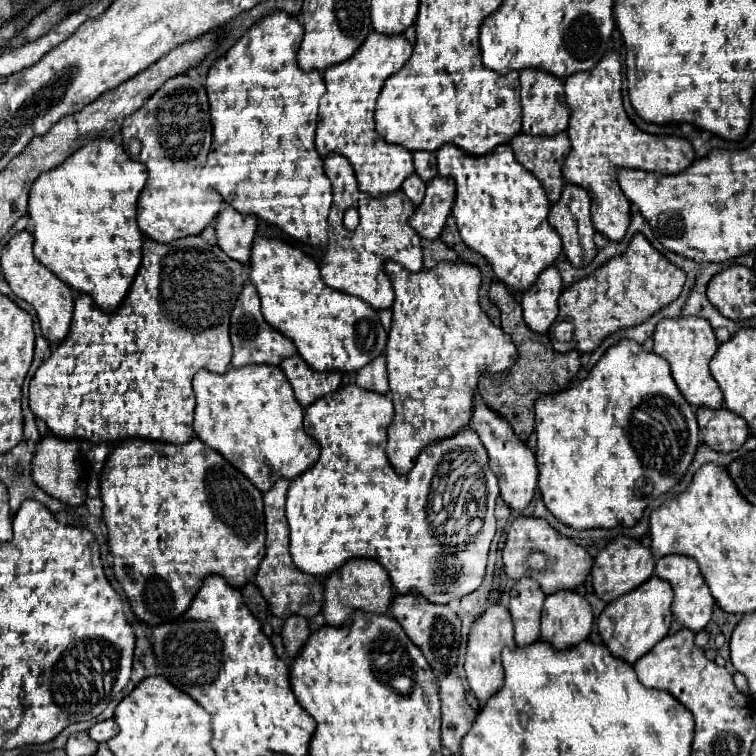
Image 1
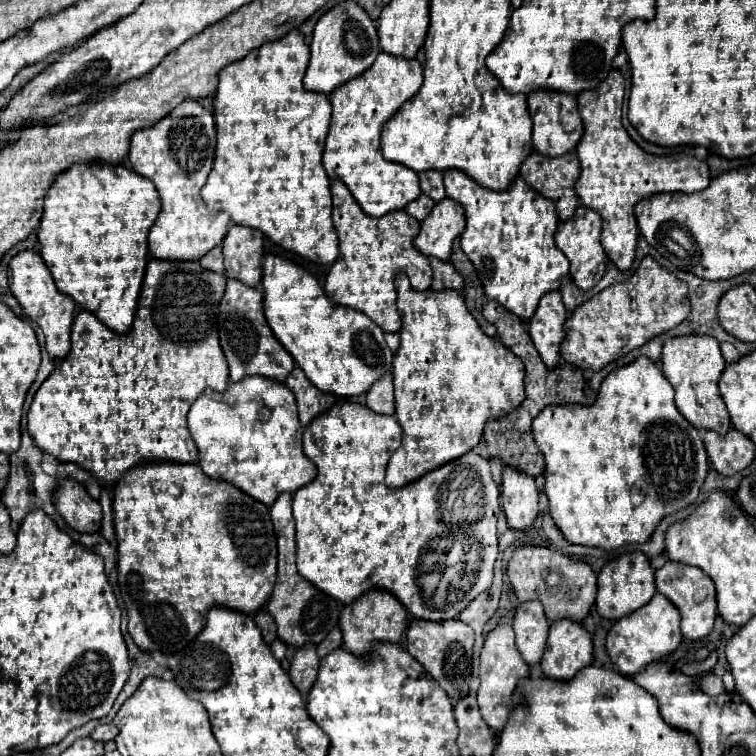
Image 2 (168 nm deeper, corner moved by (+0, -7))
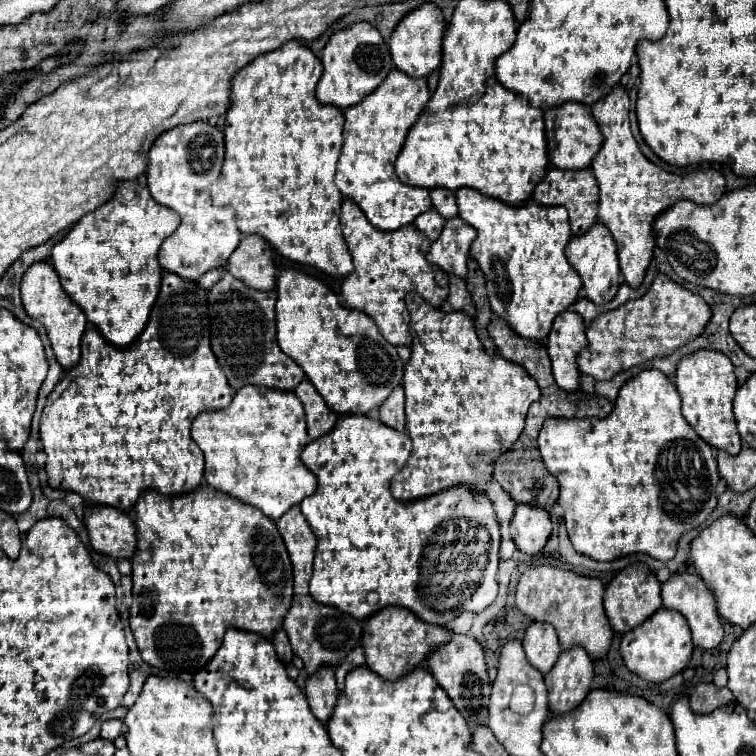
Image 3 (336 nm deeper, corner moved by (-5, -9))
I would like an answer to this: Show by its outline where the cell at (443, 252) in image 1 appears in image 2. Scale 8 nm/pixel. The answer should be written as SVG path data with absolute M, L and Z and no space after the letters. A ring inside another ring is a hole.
M429 258L433 266L433 290L463 290L463 278L457 274L457 270L449 262L441 262L435 258Z

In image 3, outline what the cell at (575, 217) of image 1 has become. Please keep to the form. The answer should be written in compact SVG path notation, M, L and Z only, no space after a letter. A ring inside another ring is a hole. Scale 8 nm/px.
M596 222L596 224L592 224L592 228L588 228L588 232L584 232L584 236L574 236L566 244L566 258L574 266L574 270L580 274L584 294L588 300L592 300L594 304L602 304L602 302L608 302L616 296L616 290L620 286L616 242L604 224Z

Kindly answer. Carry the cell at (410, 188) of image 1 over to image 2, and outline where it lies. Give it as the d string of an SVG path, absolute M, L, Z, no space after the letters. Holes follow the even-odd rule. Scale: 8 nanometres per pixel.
M421 194L415 202L411 202L411 206L407 206L407 214L411 214L415 220L423 222L427 218L427 214L431 212L431 208L435 206L435 202L431 202L431 198L427 198L425 194Z

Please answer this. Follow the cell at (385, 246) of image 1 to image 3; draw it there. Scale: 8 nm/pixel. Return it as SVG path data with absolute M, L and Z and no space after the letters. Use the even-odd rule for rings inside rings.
M350 200L342 202L342 232L354 260L354 270L342 280L340 302L346 308L366 312L390 344L410 346L412 338L408 330L408 310L404 304L406 294L418 292L432 306L440 306L448 296L448 274L426 260L426 252L430 248L428 236L424 236L424 232L414 224L398 228L396 232L380 232L364 220L364 212L360 212L360 208Z

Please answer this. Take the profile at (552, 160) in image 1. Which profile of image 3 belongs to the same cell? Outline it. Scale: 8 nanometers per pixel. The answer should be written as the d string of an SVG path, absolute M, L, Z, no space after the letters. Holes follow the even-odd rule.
M550 168L542 182L534 188L532 198L542 206L564 206L570 214L570 226L572 234L584 234L594 222L596 222L596 208L598 208L598 186L596 178L590 168L582 170L560 170Z

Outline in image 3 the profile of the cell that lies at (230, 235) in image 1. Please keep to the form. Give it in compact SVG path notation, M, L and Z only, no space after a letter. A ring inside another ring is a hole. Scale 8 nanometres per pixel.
M244 236L228 258L228 272L256 290L272 290L276 284L272 246L262 236Z

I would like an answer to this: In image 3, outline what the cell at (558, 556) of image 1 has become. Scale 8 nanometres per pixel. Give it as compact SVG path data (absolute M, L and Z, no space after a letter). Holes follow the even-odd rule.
M528 566L516 586L516 606L528 614L532 620L550 622L560 638L562 648L572 648L580 644L596 660L606 656L612 640L612 628L608 624L604 606L604 584L592 576L580 576L556 566Z

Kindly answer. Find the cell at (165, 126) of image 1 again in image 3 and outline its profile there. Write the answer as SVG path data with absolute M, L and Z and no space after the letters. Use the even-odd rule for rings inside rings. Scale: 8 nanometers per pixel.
M192 122L188 126L176 126L164 132L162 136L158 136L148 152L146 178L148 178L148 188L150 188L152 198L158 204L164 204L172 208L174 212L178 212L182 218L178 230L162 242L158 260L164 270L178 274L184 280L198 280L210 268L224 266L242 238L235 223L236 210L228 204L226 194L220 186L222 160L224 160L224 134L216 126L210 126L208 122Z

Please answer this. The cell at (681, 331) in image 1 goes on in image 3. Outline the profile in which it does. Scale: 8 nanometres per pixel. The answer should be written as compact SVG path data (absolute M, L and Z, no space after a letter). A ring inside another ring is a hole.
M714 350L692 352L678 362L674 384L682 398L682 414L688 424L698 432L698 436L714 448L724 448L728 454L738 454L742 442L732 414L732 398L738 382L730 358Z

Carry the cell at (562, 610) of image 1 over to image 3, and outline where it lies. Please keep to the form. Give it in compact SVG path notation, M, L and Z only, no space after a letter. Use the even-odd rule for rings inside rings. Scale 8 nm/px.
M582 646L562 650L552 670L546 674L548 702L554 714L574 710L590 690L594 660Z

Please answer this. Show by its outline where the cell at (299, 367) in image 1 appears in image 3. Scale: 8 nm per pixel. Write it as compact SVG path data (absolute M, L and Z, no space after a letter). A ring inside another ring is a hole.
M304 378L294 388L294 394L304 404L306 422L308 422L308 436L312 440L320 438L322 434L326 434L328 430L334 428L334 424L338 420L338 414L332 412L332 408L328 408L328 404L324 404L324 398L316 392L316 388L312 386L312 382L308 378Z

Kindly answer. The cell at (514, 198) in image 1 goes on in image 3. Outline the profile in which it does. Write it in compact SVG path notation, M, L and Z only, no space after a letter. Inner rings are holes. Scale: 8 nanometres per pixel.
M460 188L456 202L458 216L478 232L470 256L486 276L494 314L506 320L518 336L544 340L554 318L578 300L582 288L578 272L564 256L564 246L572 238L566 208L544 208L532 198L520 206L510 206L474 188Z

